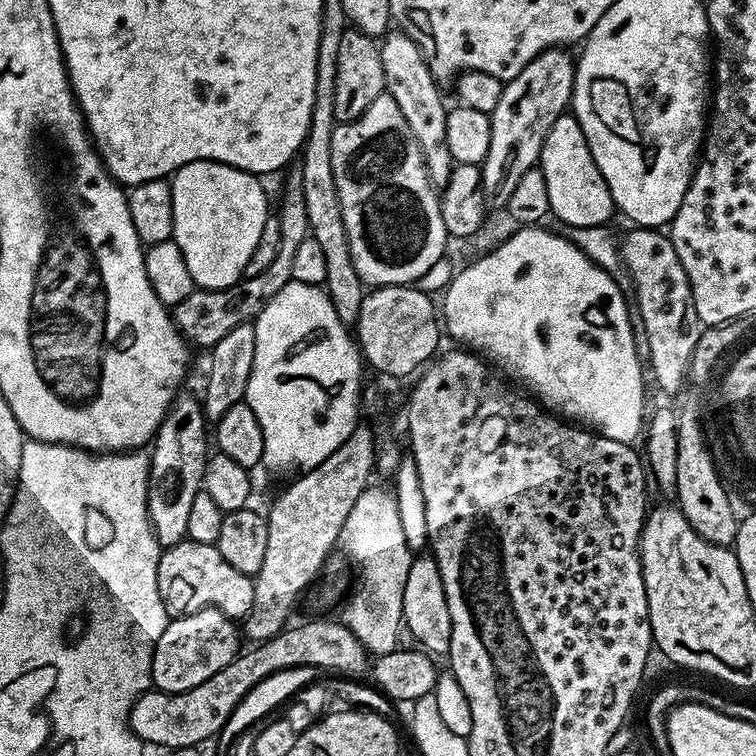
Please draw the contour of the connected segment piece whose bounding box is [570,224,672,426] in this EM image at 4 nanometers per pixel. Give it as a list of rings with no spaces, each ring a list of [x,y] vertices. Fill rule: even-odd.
[[[599,224],[598,226],[586,226],[585,228],[573,228],[570,232],[570,239],[574,241],[582,250],[582,254],[586,254],[586,258],[593,260],[602,270],[606,270],[606,274],[610,274],[610,278],[614,278],[614,282],[618,286],[618,290],[622,290],[622,298],[628,307],[628,317],[631,320],[631,330],[634,334],[635,350],[638,351],[638,358],[642,368],[642,386],[643,386],[643,408],[642,420],[644,424],[649,425],[656,413],[671,407],[672,397],[661,390],[658,385],[658,378],[655,377],[655,371],[651,366],[650,345],[647,344],[646,326],[643,325],[643,319],[638,312],[638,294],[632,285],[632,279],[628,273],[628,268],[624,265],[624,259],[620,256],[620,246],[618,236],[611,232],[611,227]]]

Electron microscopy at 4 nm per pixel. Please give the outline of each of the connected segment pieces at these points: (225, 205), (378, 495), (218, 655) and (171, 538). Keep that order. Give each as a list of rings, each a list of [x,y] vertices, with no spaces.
[[[195,160],[172,173],[172,239],[182,250],[182,258],[186,258],[186,270],[190,270],[190,278],[196,288],[234,286],[244,276],[246,262],[250,262],[250,254],[254,254],[254,246],[258,246],[258,238],[262,238],[262,230],[270,214],[268,196],[260,180],[259,175],[217,160]]]
[[[370,486],[358,494],[358,502],[350,509],[338,541],[343,555],[353,565],[360,567],[360,585],[343,601],[338,620],[345,624],[362,642],[369,653],[377,657],[392,652],[401,643],[402,636],[402,590],[406,590],[406,574],[414,552],[407,545],[398,516],[398,502],[391,491]]]
[[[203,608],[194,614],[169,619],[162,638],[154,646],[152,655],[152,683],[161,692],[185,692],[202,686],[206,678],[218,674],[222,666],[230,662],[241,651],[242,632],[237,621],[232,620],[222,610]]]
[[[187,390],[172,399],[160,428],[150,444],[148,461],[148,517],[152,533],[161,549],[169,548],[188,535],[186,522],[194,503],[194,494],[202,491],[204,471],[210,455],[210,436],[204,433],[204,406]]]

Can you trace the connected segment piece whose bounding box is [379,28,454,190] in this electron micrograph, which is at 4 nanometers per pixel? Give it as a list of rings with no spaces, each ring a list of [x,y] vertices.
[[[398,28],[385,32],[379,46],[384,87],[394,98],[394,102],[398,102],[398,107],[422,150],[424,165],[433,188],[443,190],[450,182],[454,161],[450,146],[446,146],[446,118],[449,109],[444,108],[444,100],[440,97],[441,85],[430,74],[430,66],[426,58],[422,58],[422,50],[418,50],[414,38],[410,38],[405,32]]]

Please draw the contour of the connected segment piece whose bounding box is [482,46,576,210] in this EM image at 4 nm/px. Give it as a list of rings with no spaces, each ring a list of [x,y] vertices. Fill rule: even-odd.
[[[563,47],[548,48],[530,62],[512,80],[504,84],[502,98],[498,98],[498,106],[490,114],[490,150],[482,165],[482,182],[484,183],[484,203],[489,209],[507,209],[510,194],[514,194],[514,186],[522,179],[526,170],[537,167],[540,151],[546,142],[546,134],[550,134],[550,126],[565,115],[572,103],[572,87],[576,81],[576,60],[573,53]]]

